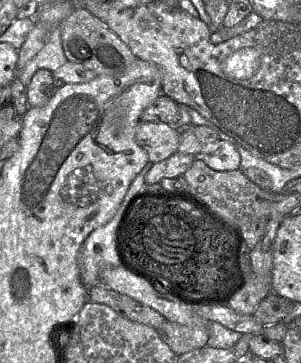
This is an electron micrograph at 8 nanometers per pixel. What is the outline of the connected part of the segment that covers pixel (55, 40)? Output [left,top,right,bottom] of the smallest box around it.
[16,26,67,88]

